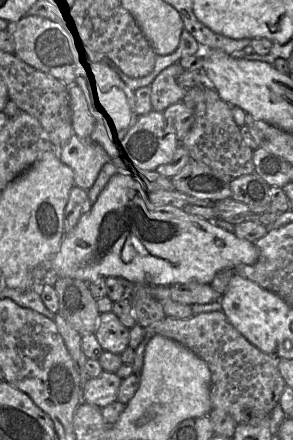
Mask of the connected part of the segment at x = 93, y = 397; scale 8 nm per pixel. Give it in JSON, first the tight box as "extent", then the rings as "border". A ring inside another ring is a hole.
{"extent":[83,371,122,408],"border":[[[103,371],[100,376],[90,378],[83,388],[83,401],[104,408],[117,400],[122,383],[116,372]]]}

